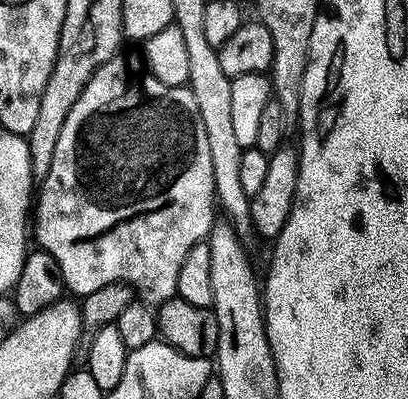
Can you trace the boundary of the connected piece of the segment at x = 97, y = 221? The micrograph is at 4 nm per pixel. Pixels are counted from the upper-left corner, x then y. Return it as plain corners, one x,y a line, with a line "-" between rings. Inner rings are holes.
122,57
112,58
96,68
90,80
86,82
85,89
80,93
76,105
72,105
64,121
64,129
60,129
60,137
56,137
56,153
52,153
52,165
36,191
36,202
32,207
33,238
35,235
38,238
37,246
56,259
60,273
63,274
65,290
69,294
74,294
74,297
96,293
96,289
104,289
104,285
129,283
137,298
147,305
157,305
175,298
178,293
176,277
180,277
180,265
184,265
188,249
203,242
216,222
212,153
208,149
208,133
204,133
204,121
194,100
194,92
189,86
169,87
164,85
164,81
156,81
156,77
139,71
130,71
129,65

